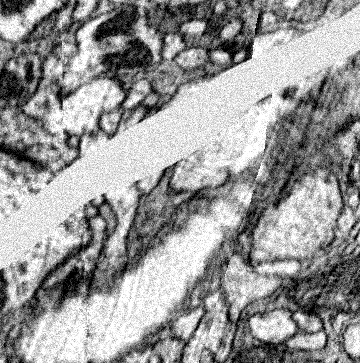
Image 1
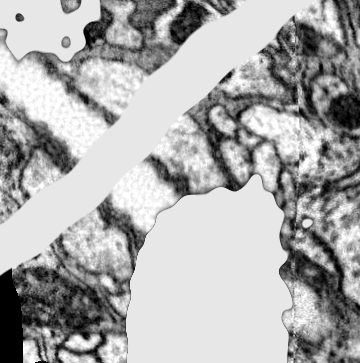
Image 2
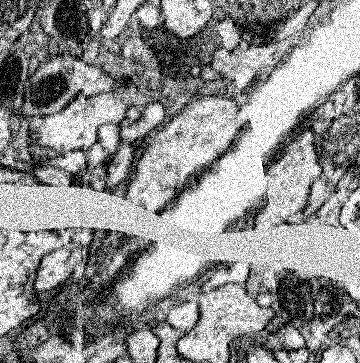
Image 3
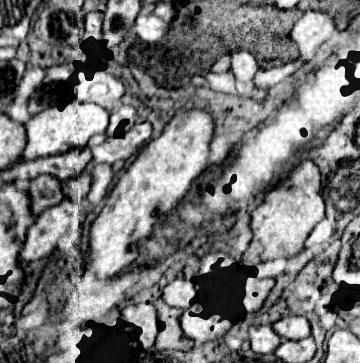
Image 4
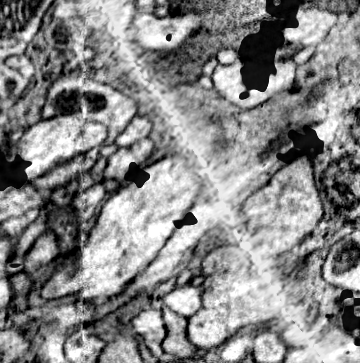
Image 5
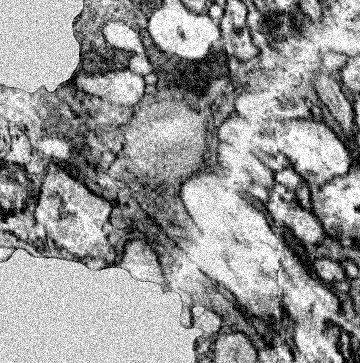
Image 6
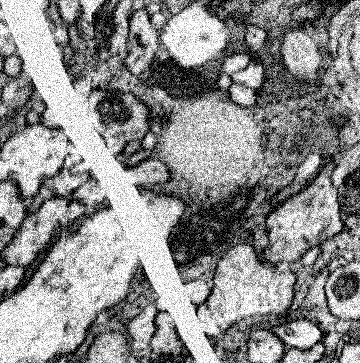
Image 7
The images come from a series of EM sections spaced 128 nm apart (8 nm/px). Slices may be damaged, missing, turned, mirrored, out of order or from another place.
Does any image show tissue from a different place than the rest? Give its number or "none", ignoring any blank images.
none

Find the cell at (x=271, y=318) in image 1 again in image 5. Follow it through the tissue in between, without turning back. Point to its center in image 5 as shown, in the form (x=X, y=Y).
(x=268, y=351)

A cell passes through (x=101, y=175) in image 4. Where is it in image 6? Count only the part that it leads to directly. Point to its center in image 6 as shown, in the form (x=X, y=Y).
(x=282, y=206)

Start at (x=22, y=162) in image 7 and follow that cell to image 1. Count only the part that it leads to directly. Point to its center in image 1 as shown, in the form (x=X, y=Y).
(x=102, y=95)

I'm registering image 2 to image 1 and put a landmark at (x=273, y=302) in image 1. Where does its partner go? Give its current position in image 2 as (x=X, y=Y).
(x=119, y=322)

